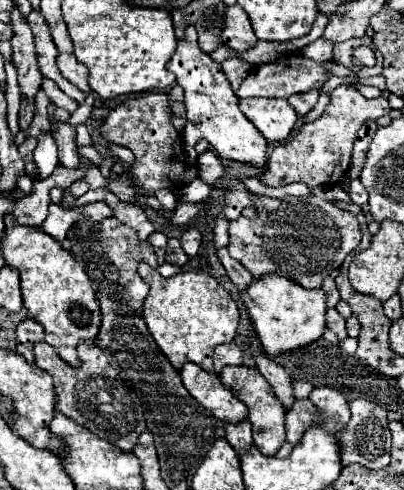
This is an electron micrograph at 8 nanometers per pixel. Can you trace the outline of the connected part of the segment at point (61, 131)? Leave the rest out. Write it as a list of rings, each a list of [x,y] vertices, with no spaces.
[[[51,102],[48,107],[50,130],[52,130],[52,136],[56,138],[62,166],[66,166],[66,168],[78,168],[80,156],[78,156],[78,146],[76,146],[76,130],[67,122],[56,121],[54,119],[55,109],[56,105]]]

